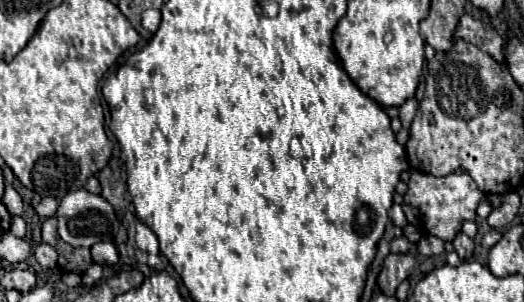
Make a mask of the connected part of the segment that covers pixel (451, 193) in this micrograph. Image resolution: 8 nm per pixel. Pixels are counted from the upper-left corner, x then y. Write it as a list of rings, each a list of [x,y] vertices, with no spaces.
[[[418,170],[410,172],[408,192],[404,196],[406,204],[422,212],[424,230],[442,240],[454,240],[454,236],[462,228],[462,222],[476,218],[476,206],[480,200],[482,200],[482,192],[468,174],[448,174],[438,178],[438,176],[422,174]]]

